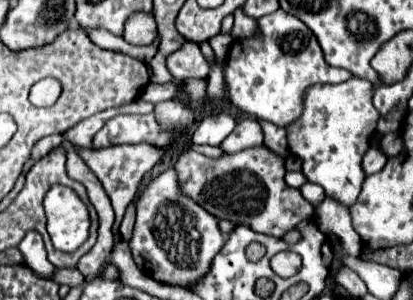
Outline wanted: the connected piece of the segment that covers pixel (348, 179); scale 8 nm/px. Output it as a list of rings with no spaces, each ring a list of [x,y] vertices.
[[[352,77],[340,85],[316,85],[308,89],[304,115],[286,127],[290,151],[300,157],[306,181],[320,185],[326,197],[344,207],[352,207],[366,179],[362,157],[370,147],[370,137],[376,133],[380,113],[372,105],[372,83]]]

